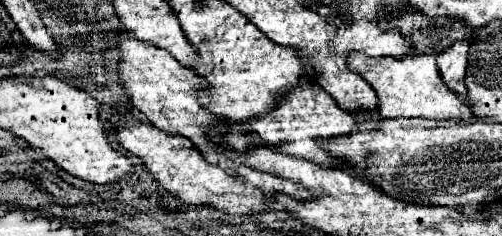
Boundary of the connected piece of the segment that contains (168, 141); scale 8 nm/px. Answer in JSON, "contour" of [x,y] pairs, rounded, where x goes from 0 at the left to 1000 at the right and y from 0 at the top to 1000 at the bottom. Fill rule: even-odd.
{"contour":[[[257,470],[229,479],[229,496],[221,504],[221,530],[233,555],[237,623],[257,640],[261,657],[277,665],[281,691],[289,699],[289,716],[297,725],[297,742],[309,767],[317,767],[321,792],[337,826],[361,843],[369,869],[380,869],[380,877],[412,869],[412,877],[428,877],[428,886],[440,886],[440,869],[444,869],[448,903],[504,911],[504,903],[536,894],[540,860],[544,860],[544,826],[552,826],[552,818],[576,826],[592,852],[624,843],[624,818],[616,818],[608,792],[592,784],[588,767],[548,750],[528,725],[500,716],[492,699],[472,699],[472,716],[464,716],[464,742],[456,742],[440,708],[416,699],[408,682],[408,665],[400,665],[400,640],[376,589],[369,589],[361,572],[341,572],[341,564],[317,555],[305,530],[277,513]],[[448,835],[472,835],[472,843],[448,843]]]}

